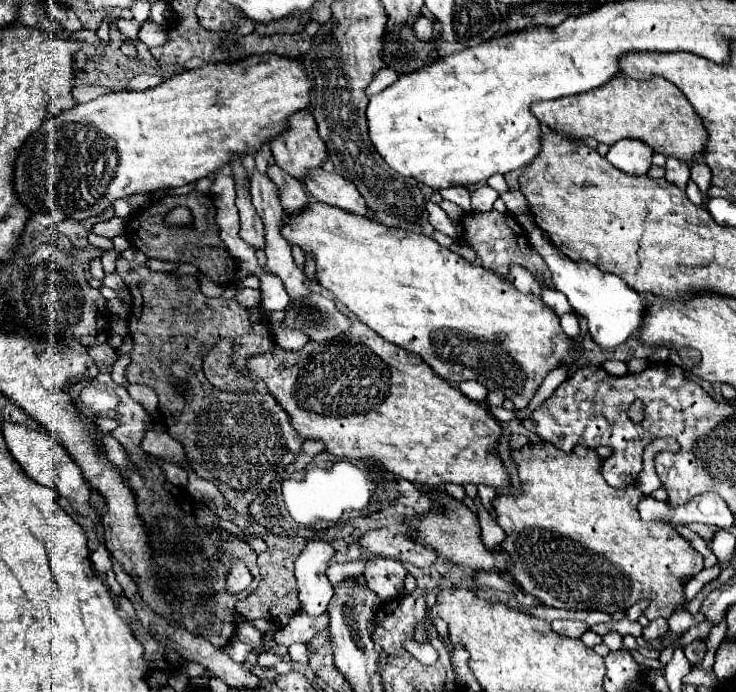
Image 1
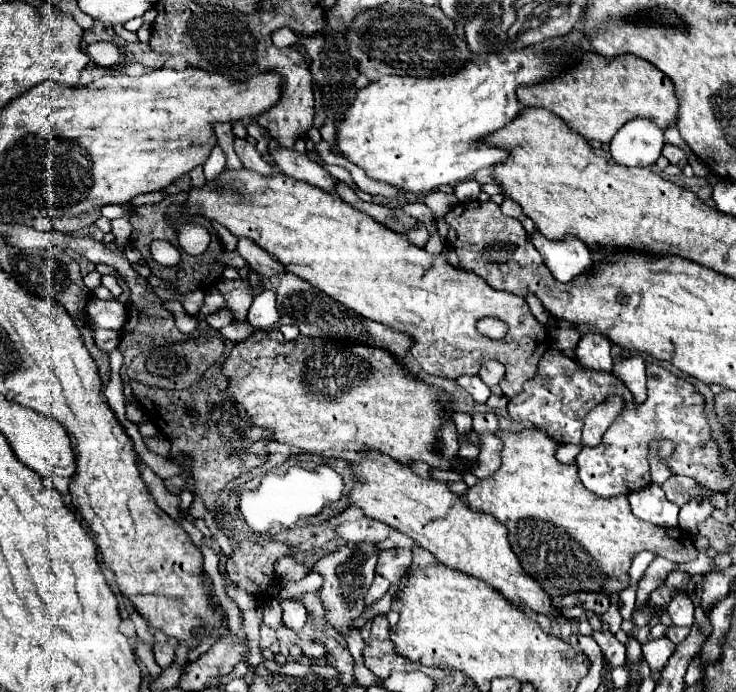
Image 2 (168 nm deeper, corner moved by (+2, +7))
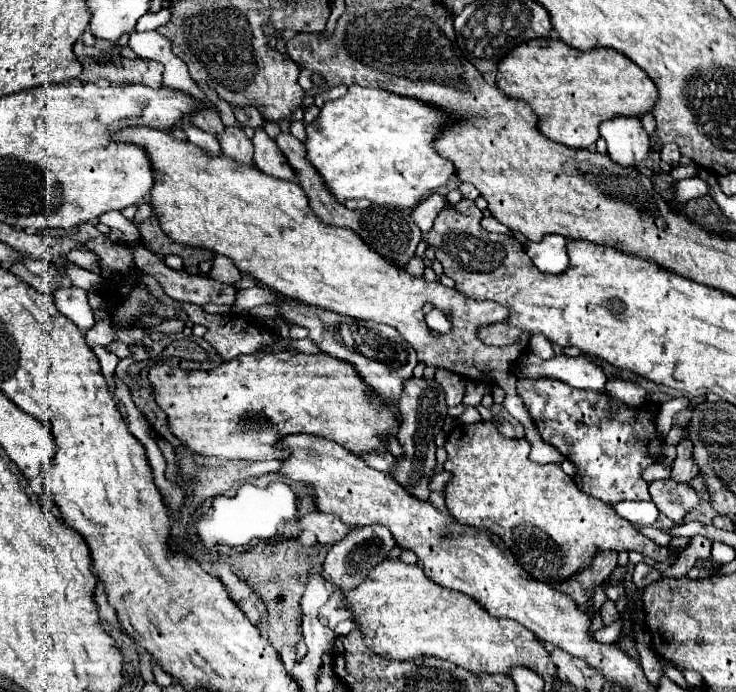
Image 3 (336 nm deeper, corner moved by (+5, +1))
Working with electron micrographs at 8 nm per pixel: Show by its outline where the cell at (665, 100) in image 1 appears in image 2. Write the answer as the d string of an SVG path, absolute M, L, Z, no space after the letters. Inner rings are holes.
M581 54L577 70L559 76L555 82L517 88L517 98L527 108L545 108L557 114L587 140L599 140L603 144L609 144L617 130L633 118L647 118L665 130L677 124L679 110L673 82L653 64L637 56L605 58L599 54Z

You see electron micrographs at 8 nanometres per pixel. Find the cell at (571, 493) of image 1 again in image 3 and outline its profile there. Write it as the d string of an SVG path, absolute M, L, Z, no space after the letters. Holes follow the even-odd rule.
M476 422L470 426L458 424L448 434L446 444L448 460L444 470L448 470L450 482L444 488L446 506L456 522L474 526L478 530L488 530L496 534L516 556L518 564L536 580L542 580L550 586L554 582L562 582L568 576L576 574L584 566L590 564L592 556L598 550L636 550L644 556L650 556L658 562L668 560L668 548L658 546L650 538L642 536L628 520L622 520L608 504L598 498L582 492L560 468L560 464L540 466L528 458L530 442L524 438L506 438L502 436L492 422Z

